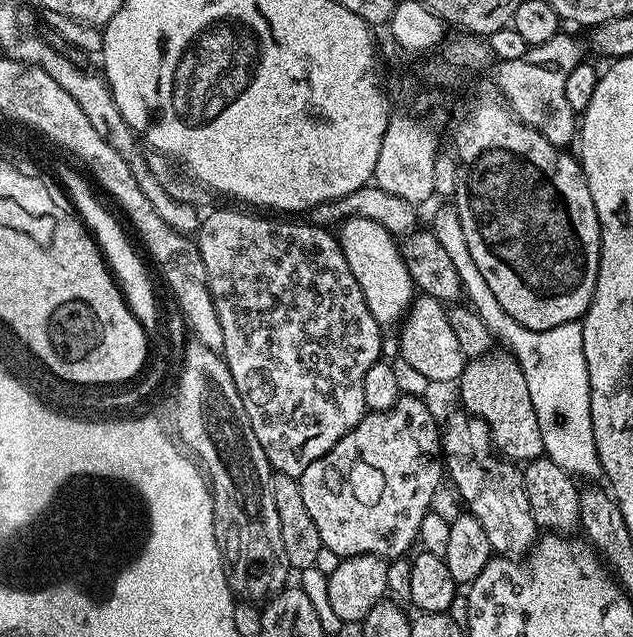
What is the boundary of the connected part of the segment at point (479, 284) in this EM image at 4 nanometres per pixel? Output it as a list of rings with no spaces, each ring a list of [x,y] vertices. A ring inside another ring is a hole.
[[[442,204],[442,207],[434,214],[432,233],[436,236],[436,240],[440,240],[441,246],[447,250],[448,257],[452,259],[452,265],[456,267],[456,272],[460,275],[462,293],[470,309],[476,312],[476,316],[480,316],[480,320],[484,320],[484,324],[488,324],[495,339],[513,354],[514,359],[520,364],[520,372],[524,372],[524,381],[528,384],[528,392],[532,396],[532,408],[536,408],[536,420],[540,420],[540,436],[544,436],[546,457],[555,461],[560,468],[573,475],[575,479],[594,480],[594,477],[599,477],[602,474],[602,465],[598,459],[596,440],[592,432],[590,381],[588,380],[588,364],[584,360],[584,336],[581,321],[560,324],[556,328],[547,330],[529,330],[516,324],[516,320],[512,320],[512,316],[508,316],[508,312],[500,308],[496,296],[492,296],[492,288],[488,288],[488,283],[484,281],[480,268],[476,268],[472,260],[472,252],[468,252],[468,239],[465,238],[464,227],[460,224],[457,205]]]

